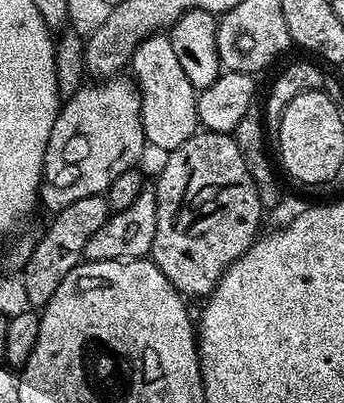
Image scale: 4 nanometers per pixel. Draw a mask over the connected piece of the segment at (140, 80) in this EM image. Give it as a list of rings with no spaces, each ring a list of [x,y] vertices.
[[[162,33],[149,35],[143,43],[134,48],[128,67],[129,70],[134,70],[132,79],[137,86],[138,96],[142,98],[142,124],[147,144],[151,148],[159,147],[162,153],[175,151],[180,145],[184,145],[184,141],[188,141],[188,137],[192,137],[194,132],[199,130],[200,124],[198,122],[198,91],[192,85],[192,81],[188,81],[184,69],[180,69],[180,61],[176,58],[176,52],[173,51],[169,38]]]

